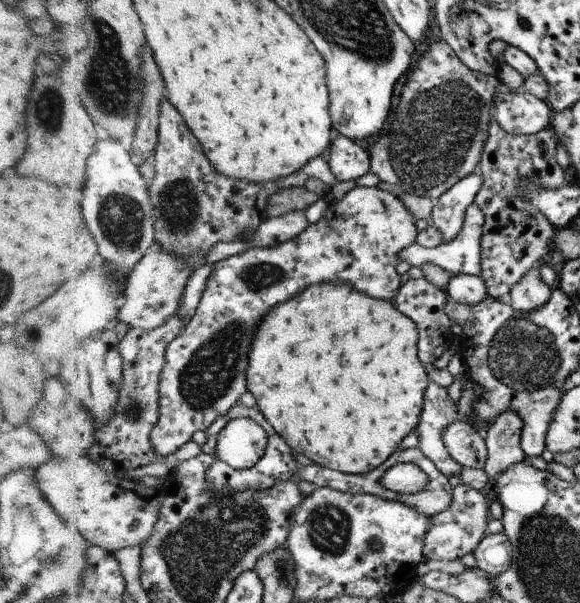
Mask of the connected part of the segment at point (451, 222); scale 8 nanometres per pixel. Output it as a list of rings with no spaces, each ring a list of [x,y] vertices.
[[[476,169],[436,200],[429,221],[442,232],[443,243],[451,242],[461,232],[466,210],[473,204],[482,186],[480,170]]]

